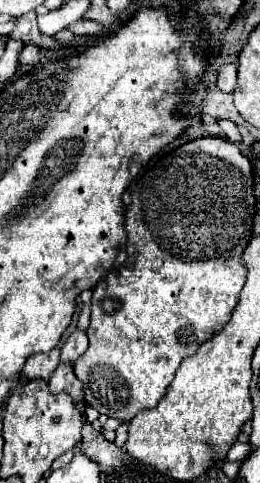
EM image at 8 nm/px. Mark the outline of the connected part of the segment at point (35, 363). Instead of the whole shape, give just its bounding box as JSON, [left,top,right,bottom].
[23,348,61,382]

